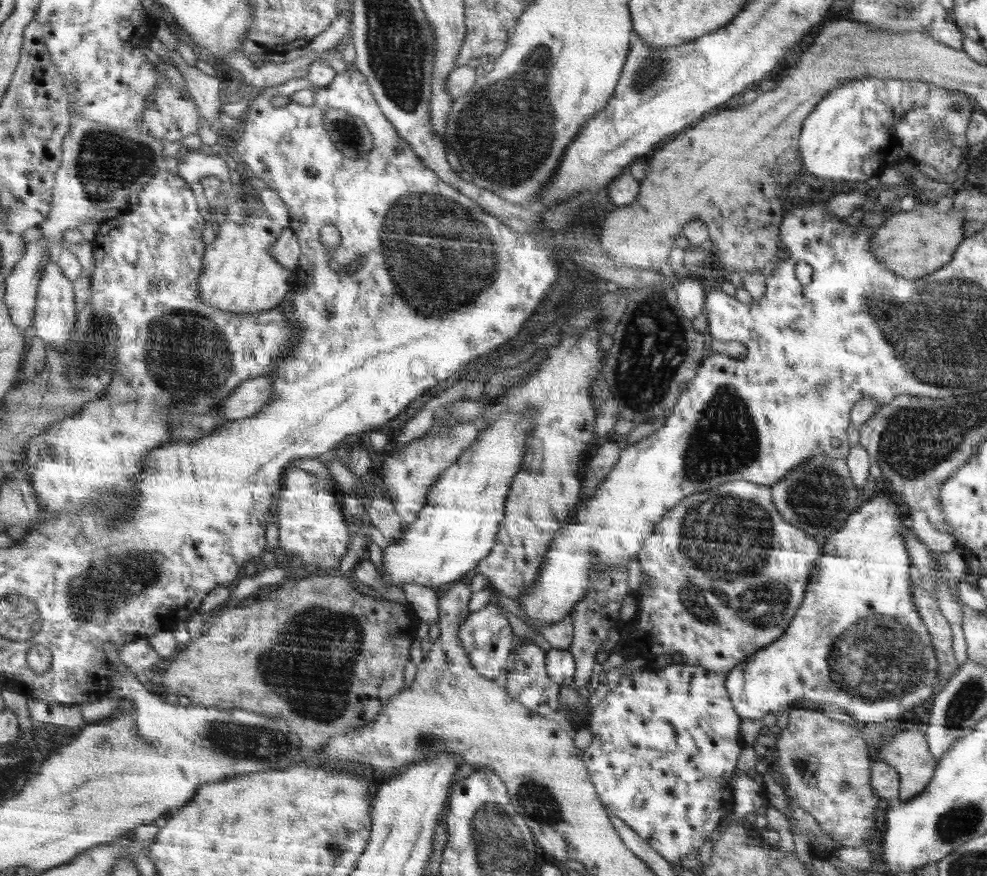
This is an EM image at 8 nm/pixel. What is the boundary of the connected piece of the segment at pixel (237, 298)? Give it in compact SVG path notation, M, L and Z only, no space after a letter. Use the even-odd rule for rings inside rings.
M249 192L243 198L243 206L247 210L249 222L247 224L233 224L229 220L223 220L217 232L217 238L207 246L207 254L203 256L203 266L199 272L199 298L203 304L209 304L221 312L229 314L239 314L239 316L257 316L257 314L267 314L269 310L277 310L281 304L287 302L289 296L293 296L293 270L283 266L275 256L269 254L269 248L275 244L279 236L271 232L271 218L265 212L261 200L257 194Z

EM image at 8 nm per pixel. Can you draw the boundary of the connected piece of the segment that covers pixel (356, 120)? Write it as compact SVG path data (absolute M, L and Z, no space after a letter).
M331 110L327 116L327 130L333 134L331 138L335 146L339 146L339 152L347 158L363 158L371 148L375 148L375 136L367 128L365 120L349 112Z

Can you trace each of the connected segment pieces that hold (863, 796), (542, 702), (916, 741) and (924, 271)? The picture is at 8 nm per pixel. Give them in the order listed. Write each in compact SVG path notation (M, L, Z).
M791 708L789 728L779 734L777 744L767 752L767 760L785 776L789 786L785 796L809 812L835 844L859 848L877 836L875 812L881 798L869 786L869 748L853 726L819 714L819 710Z
M527 644L523 648L517 650L519 658L517 662L513 664L513 670L509 670L509 682L503 682L505 688L509 690L509 694L523 702L529 710L537 712L537 714L543 714L545 718L559 718L559 710L561 710L561 684L555 682L551 676L549 676L549 670L547 670L547 654L545 650L541 650L537 644Z
M909 724L903 732L895 734L889 744L881 746L879 754L875 756L877 760L891 764L899 772L901 804L921 796L935 774L935 758L931 750L927 750L929 744L925 744L925 740L927 738L923 738L923 734Z
M917 204L909 212L885 212L885 222L873 230L869 248L881 266L891 270L895 276L905 280L933 278L933 272L945 266L955 254L957 246L963 242L963 216L961 212L937 212L933 204Z

